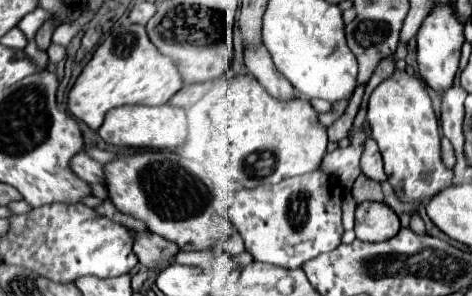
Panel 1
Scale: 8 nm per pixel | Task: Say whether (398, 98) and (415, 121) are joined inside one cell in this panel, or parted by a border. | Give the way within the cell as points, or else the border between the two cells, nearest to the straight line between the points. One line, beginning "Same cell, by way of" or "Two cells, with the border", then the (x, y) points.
Same cell, by way of (406, 115)

